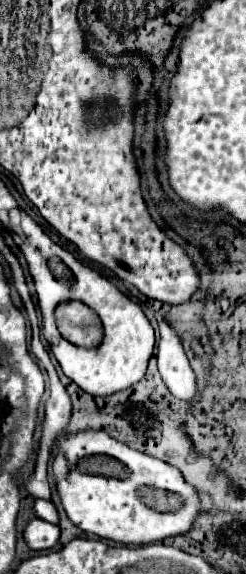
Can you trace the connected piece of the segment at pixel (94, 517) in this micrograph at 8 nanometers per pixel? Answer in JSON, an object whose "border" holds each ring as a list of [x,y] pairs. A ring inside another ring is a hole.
{"border":[[[81,430],[63,434],[55,442],[53,482],[69,520],[83,532],[119,544],[151,544],[187,532],[199,514],[197,490],[187,484],[177,468],[141,454],[111,438],[105,430]],[[91,456],[115,458],[127,468],[127,478],[87,474],[85,460]]]}

